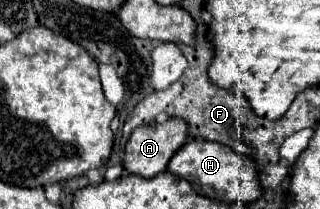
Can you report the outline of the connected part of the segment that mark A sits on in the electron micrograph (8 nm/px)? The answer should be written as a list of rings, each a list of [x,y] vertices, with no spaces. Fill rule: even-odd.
[[[169,118],[163,124],[147,124],[147,126],[135,128],[125,146],[125,158],[123,158],[125,172],[137,174],[143,178],[157,176],[159,172],[163,172],[167,168],[167,162],[171,160],[171,156],[185,144],[187,138],[189,138],[187,124],[183,124],[183,120],[175,120],[175,118]]]

